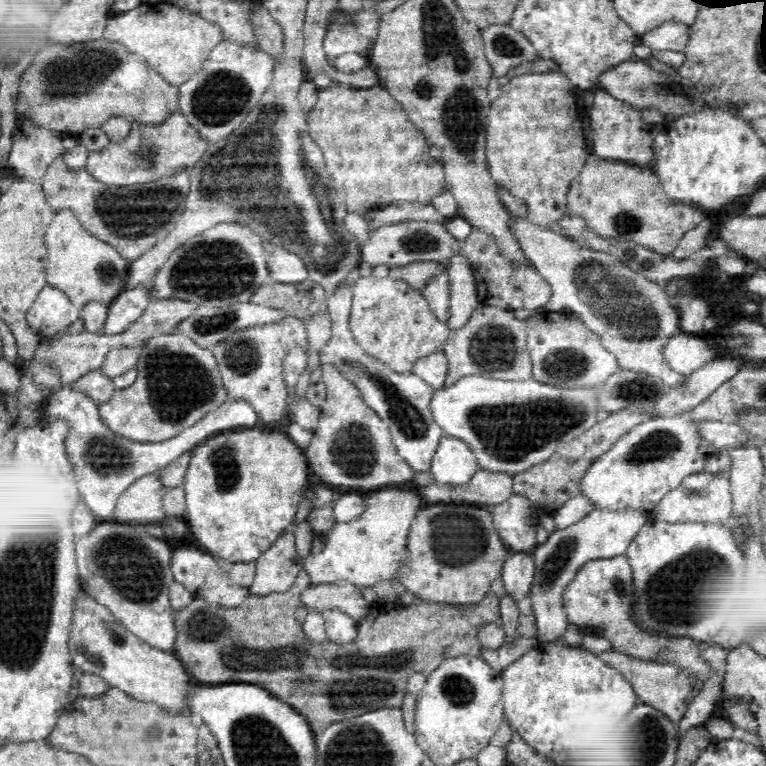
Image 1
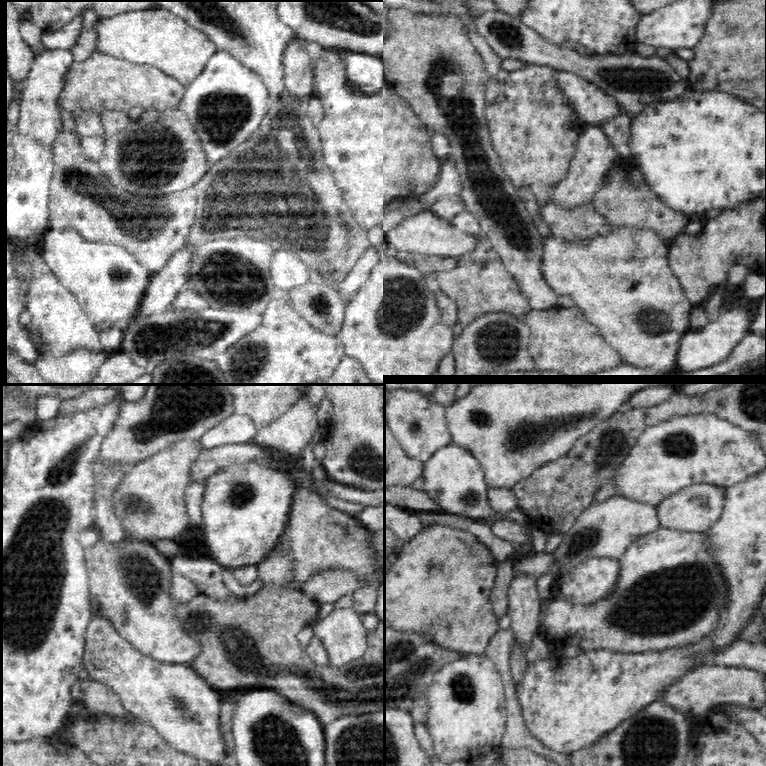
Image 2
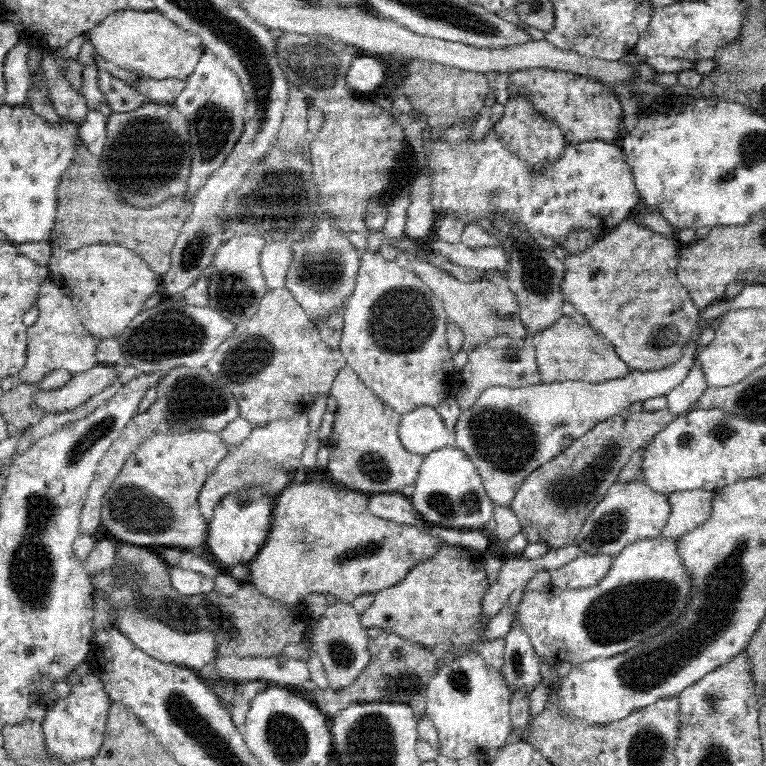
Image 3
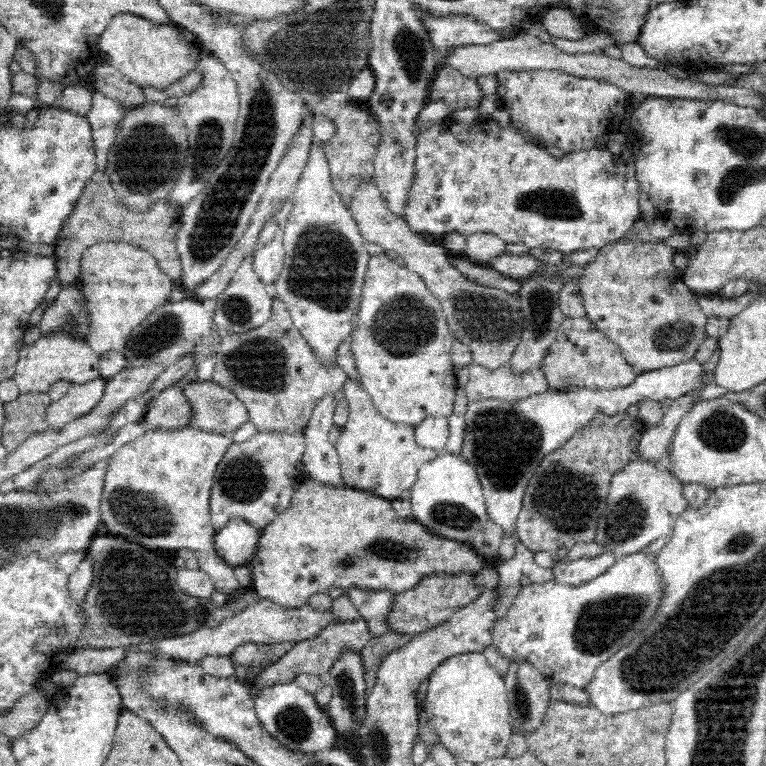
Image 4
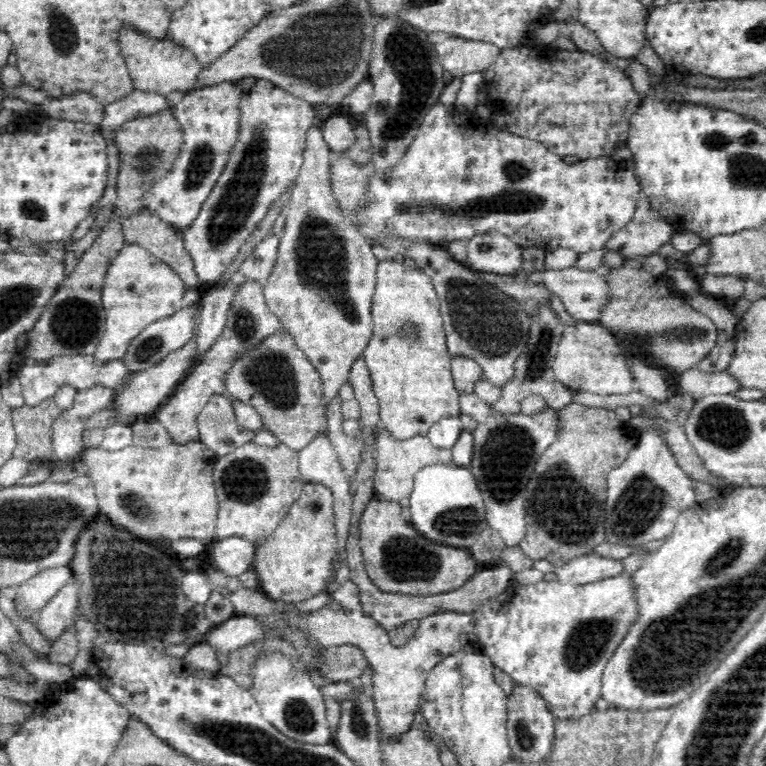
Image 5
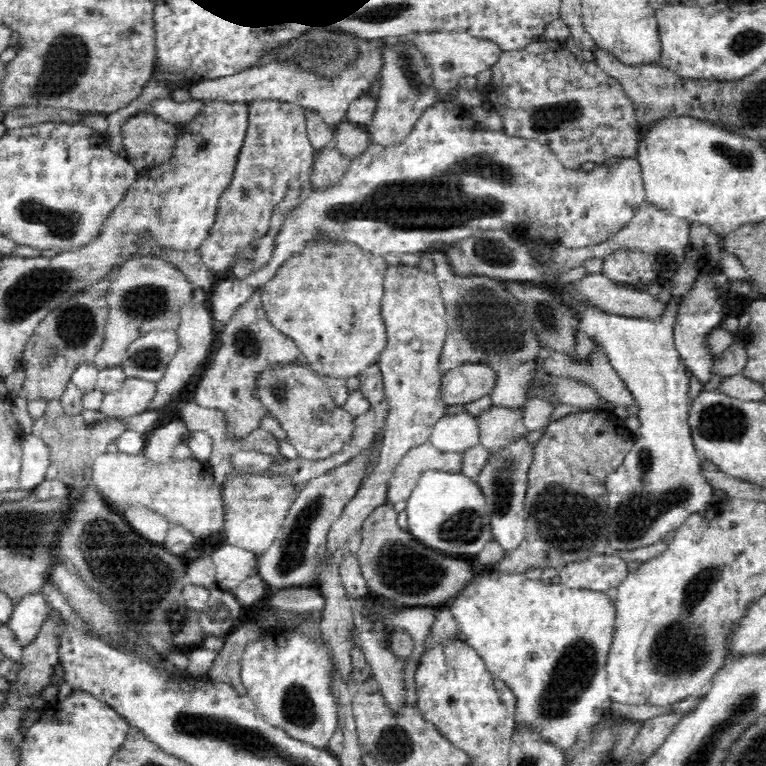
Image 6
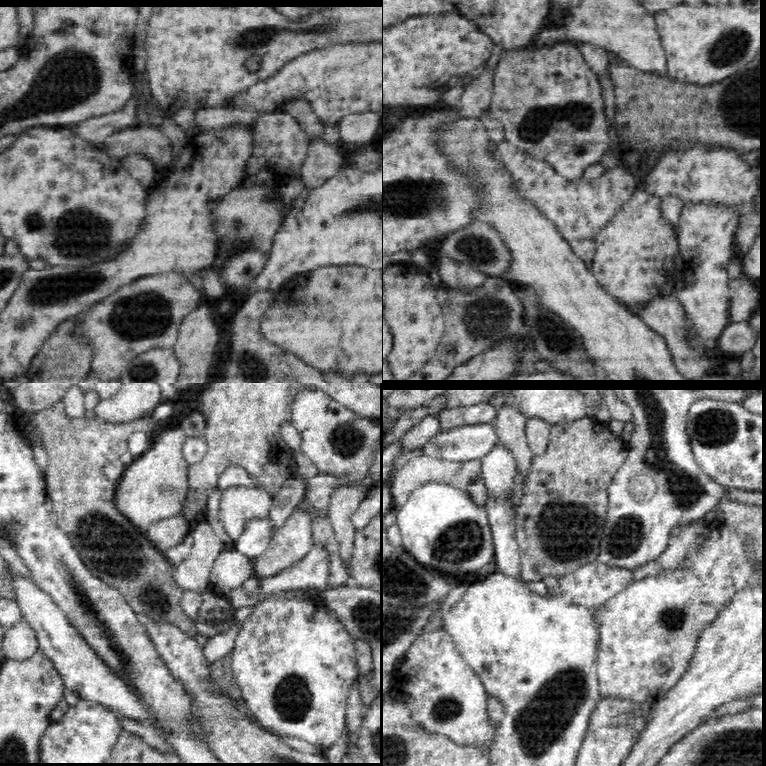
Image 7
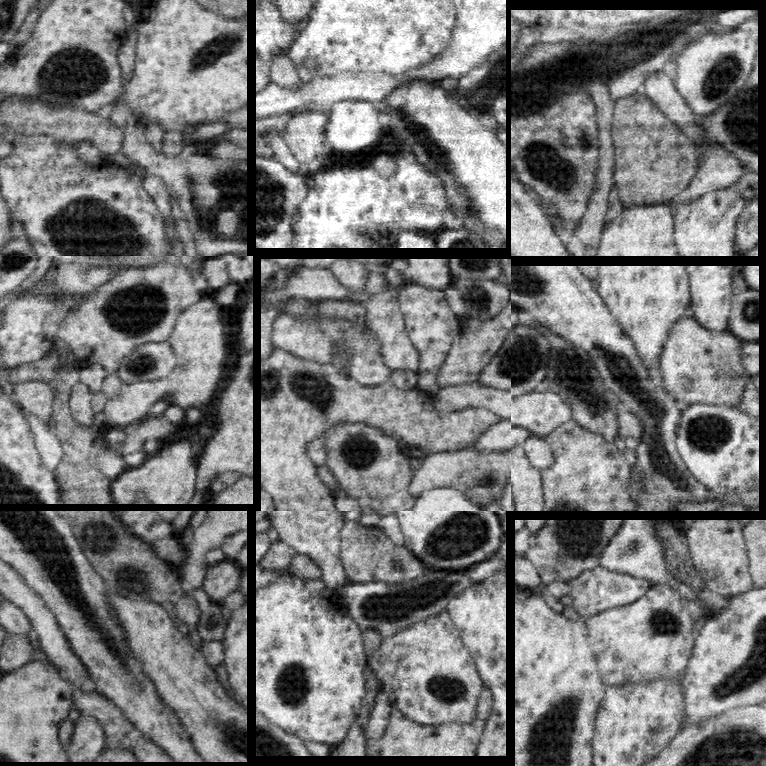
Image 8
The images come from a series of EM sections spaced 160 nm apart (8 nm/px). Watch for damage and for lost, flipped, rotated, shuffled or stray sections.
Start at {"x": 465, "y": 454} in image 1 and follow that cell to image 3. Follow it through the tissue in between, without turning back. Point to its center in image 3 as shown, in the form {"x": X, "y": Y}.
{"x": 449, "y": 494}

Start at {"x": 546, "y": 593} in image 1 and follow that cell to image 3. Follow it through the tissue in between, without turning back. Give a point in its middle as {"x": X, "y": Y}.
{"x": 631, "y": 513}

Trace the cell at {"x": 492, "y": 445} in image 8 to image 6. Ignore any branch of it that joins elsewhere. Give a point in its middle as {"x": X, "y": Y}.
{"x": 459, "y": 433}

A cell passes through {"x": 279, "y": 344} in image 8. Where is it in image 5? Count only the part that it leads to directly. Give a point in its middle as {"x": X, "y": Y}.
{"x": 322, "y": 287}

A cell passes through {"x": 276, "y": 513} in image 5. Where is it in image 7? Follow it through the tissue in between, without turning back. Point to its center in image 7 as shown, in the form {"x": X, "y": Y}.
{"x": 255, "y": 540}

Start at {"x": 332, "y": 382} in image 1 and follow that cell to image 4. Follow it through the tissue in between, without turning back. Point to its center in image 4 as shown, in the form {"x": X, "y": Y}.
{"x": 375, "y": 457}

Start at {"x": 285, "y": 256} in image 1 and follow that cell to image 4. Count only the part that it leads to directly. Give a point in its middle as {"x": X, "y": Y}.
{"x": 268, "y": 260}

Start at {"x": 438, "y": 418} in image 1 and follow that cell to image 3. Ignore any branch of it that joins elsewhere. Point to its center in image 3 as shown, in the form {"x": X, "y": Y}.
{"x": 509, "y": 433}

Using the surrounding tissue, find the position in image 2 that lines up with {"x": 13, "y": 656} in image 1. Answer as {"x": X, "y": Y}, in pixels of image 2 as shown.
{"x": 15, "y": 659}

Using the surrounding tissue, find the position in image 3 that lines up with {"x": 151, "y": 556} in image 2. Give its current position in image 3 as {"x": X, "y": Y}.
{"x": 149, "y": 553}

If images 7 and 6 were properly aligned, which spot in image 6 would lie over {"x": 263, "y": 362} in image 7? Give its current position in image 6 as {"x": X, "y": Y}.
{"x": 265, "y": 355}

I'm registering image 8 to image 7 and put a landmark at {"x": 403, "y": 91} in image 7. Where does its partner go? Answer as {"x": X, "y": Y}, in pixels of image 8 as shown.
{"x": 404, "y": 87}

